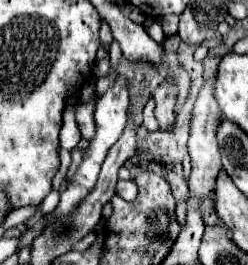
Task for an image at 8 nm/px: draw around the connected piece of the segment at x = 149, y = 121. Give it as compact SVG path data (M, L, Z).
M150 97L148 99L148 103L146 103L146 107L144 107L144 127L148 129L148 131L158 131L158 121L156 121L156 117L154 117L154 99Z

